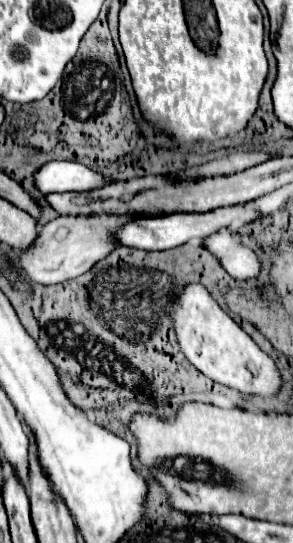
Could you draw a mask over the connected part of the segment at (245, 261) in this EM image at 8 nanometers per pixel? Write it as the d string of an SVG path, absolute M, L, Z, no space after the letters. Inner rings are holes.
M222 228L220 232L208 236L204 240L204 246L220 258L226 272L236 280L256 278L260 274L258 256L250 248L242 246L240 236L234 234L230 228Z

